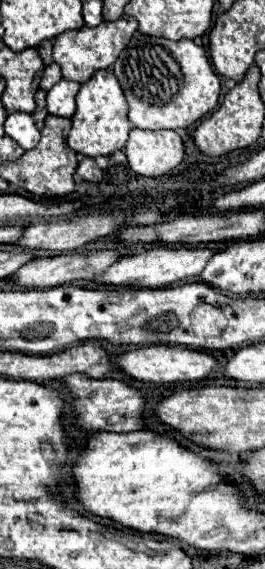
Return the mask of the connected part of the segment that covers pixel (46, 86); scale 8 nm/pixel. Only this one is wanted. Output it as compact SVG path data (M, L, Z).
M50 64L44 68L44 74L42 74L42 80L40 80L40 88L42 90L50 90L58 80L62 80L62 74L60 74L60 66L58 64Z

